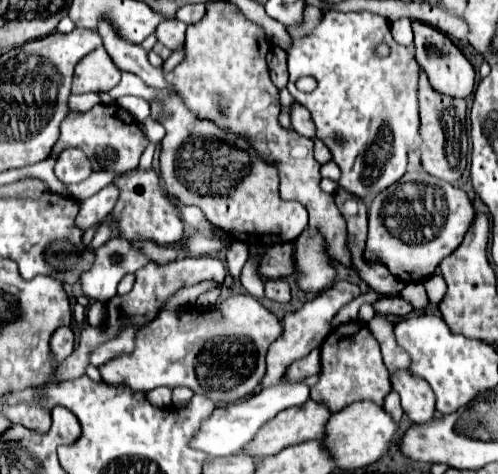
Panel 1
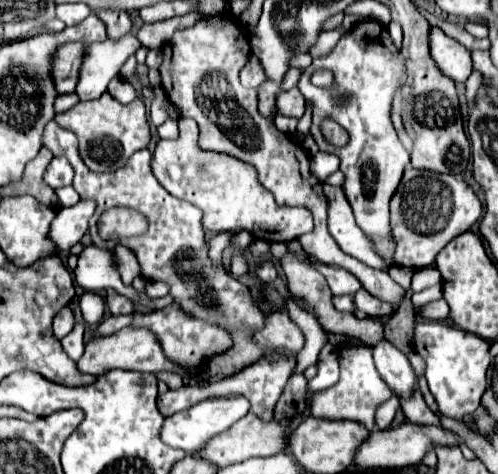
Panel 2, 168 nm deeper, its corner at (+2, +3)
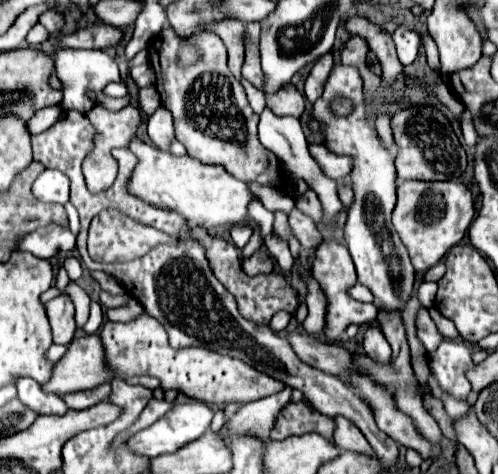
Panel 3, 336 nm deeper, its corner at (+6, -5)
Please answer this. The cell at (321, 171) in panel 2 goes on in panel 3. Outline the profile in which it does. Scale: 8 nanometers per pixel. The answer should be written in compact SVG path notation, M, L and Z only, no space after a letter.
M310 144L310 154L320 164L320 170L324 172L324 176L332 180L344 180L352 170L352 158L334 156L320 144Z

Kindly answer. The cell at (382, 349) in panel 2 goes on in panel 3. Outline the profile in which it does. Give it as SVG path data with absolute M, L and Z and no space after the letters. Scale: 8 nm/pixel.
M372 326L372 328L366 330L364 350L366 350L366 354L368 354L374 362L380 362L380 364L388 364L388 360L392 358L390 344L386 342L382 330L376 328L376 326Z

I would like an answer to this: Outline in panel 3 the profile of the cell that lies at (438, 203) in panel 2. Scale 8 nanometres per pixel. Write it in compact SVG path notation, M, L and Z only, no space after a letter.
M406 180L398 186L398 204L392 212L392 224L408 248L408 256L416 272L426 272L436 266L446 252L458 244L468 232L474 220L472 194L464 184L446 182L422 182Z

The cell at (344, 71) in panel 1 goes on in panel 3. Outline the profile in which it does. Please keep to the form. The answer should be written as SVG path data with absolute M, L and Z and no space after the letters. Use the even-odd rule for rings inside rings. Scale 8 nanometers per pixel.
M336 64L332 74L324 82L322 96L314 102L312 110L314 120L320 124L322 144L338 154L350 156L354 160L350 172L350 184L354 190L354 202L348 208L348 220L344 226L344 240L354 260L358 280L368 286L374 294L374 304L384 310L402 310L404 304L410 300L414 288L414 268L410 264L408 252L392 230L390 214L396 204L396 166L394 154L382 144L374 124L366 118L366 104L362 100L362 76L358 66ZM336 96L346 96L354 102L354 112L350 116L336 118L330 112L330 102Z

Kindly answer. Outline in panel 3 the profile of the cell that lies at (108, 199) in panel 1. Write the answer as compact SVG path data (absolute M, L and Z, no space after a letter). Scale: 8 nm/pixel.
M48 224L44 228L38 228L36 232L26 234L20 240L18 250L32 252L38 258L52 258L56 254L66 254L74 250L74 246L76 246L76 236L68 226Z

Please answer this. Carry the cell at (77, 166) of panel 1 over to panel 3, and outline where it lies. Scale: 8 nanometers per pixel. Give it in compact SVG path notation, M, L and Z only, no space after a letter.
M44 170L36 178L32 192L38 200L68 200L70 180L60 170Z

